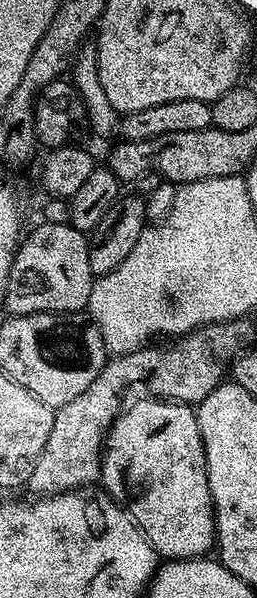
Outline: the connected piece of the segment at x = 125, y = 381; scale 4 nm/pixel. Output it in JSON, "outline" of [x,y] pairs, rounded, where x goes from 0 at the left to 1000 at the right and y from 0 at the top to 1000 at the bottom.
{"outline":[[[918,540],[786,543],[658,569],[669,570],[658,577],[580,574],[553,584],[440,595],[397,614],[381,634],[366,634],[304,667],[272,667],[272,674],[214,686],[210,714],[195,714],[195,729],[179,732],[179,747],[163,747],[163,761],[148,761],[148,774],[132,774],[105,823],[198,828],[354,813],[389,794],[397,746],[420,717],[467,696],[482,662],[510,651],[549,651],[560,656],[549,659],[591,667],[704,674],[770,674],[802,667],[802,661],[875,635],[911,599],[938,589],[926,545]]]}

